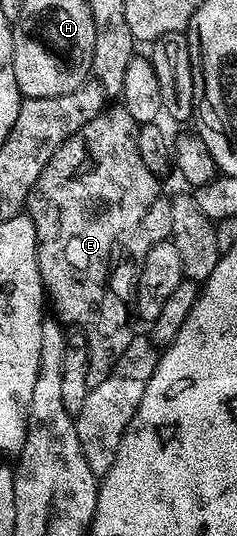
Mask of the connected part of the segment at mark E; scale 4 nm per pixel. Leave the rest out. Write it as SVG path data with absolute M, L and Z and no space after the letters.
M123 107L102 109L91 123L81 128L79 139L68 146L69 158L64 152L55 156L43 167L33 190L29 192L27 216L35 225L37 236L37 262L41 285L45 288L51 313L62 326L81 329L89 344L89 370L87 383L90 389L99 387L113 365L127 351L127 343L135 336L129 326L130 302L143 259L155 243L170 240L172 200L161 197L162 182L139 159L135 119Z

